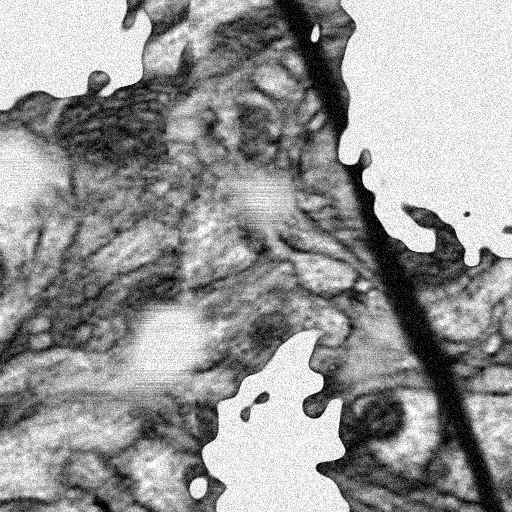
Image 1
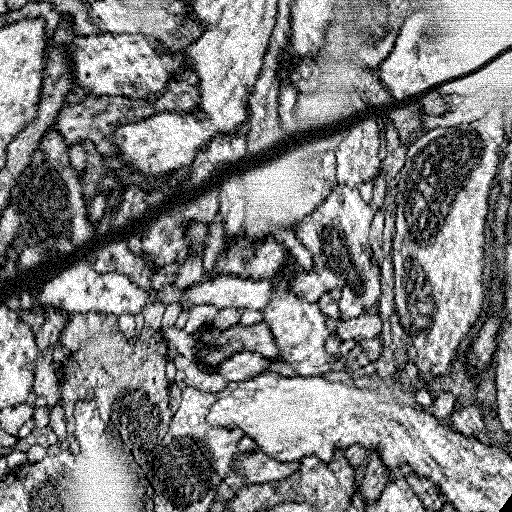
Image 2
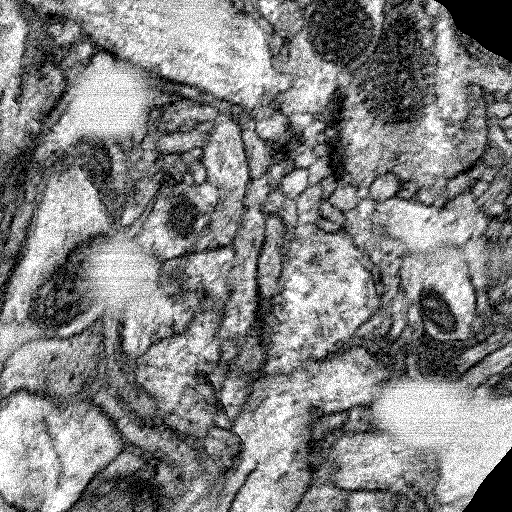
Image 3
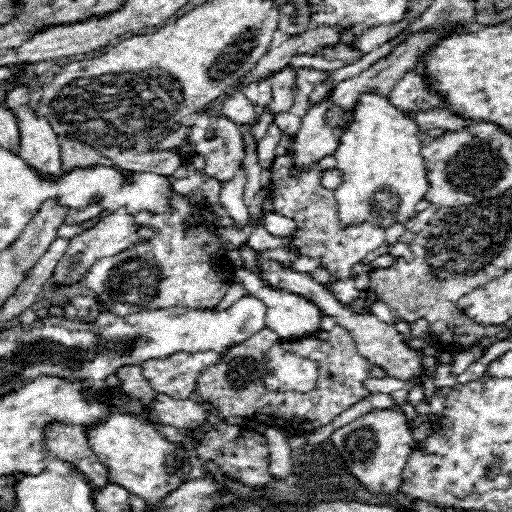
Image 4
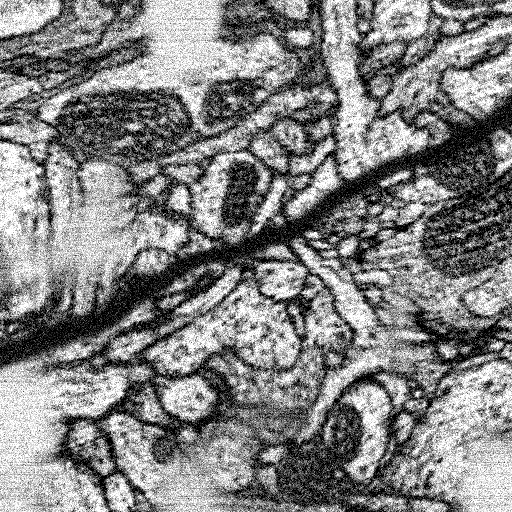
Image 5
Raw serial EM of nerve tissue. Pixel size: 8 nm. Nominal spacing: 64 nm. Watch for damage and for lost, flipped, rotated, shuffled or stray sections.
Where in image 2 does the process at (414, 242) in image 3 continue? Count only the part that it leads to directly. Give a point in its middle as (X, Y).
(80, 286)

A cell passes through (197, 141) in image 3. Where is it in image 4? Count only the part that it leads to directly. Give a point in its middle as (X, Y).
(240, 109)

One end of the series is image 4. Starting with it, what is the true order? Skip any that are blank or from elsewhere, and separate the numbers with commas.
4, 1, 5, 2, 3

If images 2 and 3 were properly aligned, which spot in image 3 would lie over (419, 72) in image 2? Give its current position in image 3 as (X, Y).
(63, 455)

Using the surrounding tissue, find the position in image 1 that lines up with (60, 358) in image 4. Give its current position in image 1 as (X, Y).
(74, 381)

